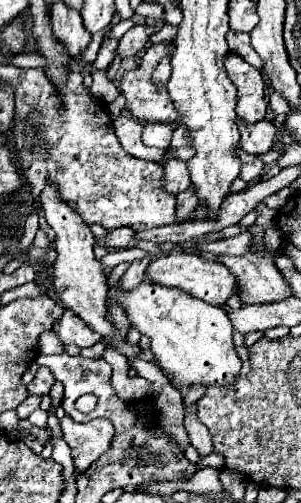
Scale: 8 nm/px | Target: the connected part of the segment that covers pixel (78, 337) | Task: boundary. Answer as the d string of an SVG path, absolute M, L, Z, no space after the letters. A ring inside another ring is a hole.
M64 310L62 318L52 326L54 334L62 344L74 344L78 348L86 348L98 342L98 332L94 332L78 314L72 310Z

